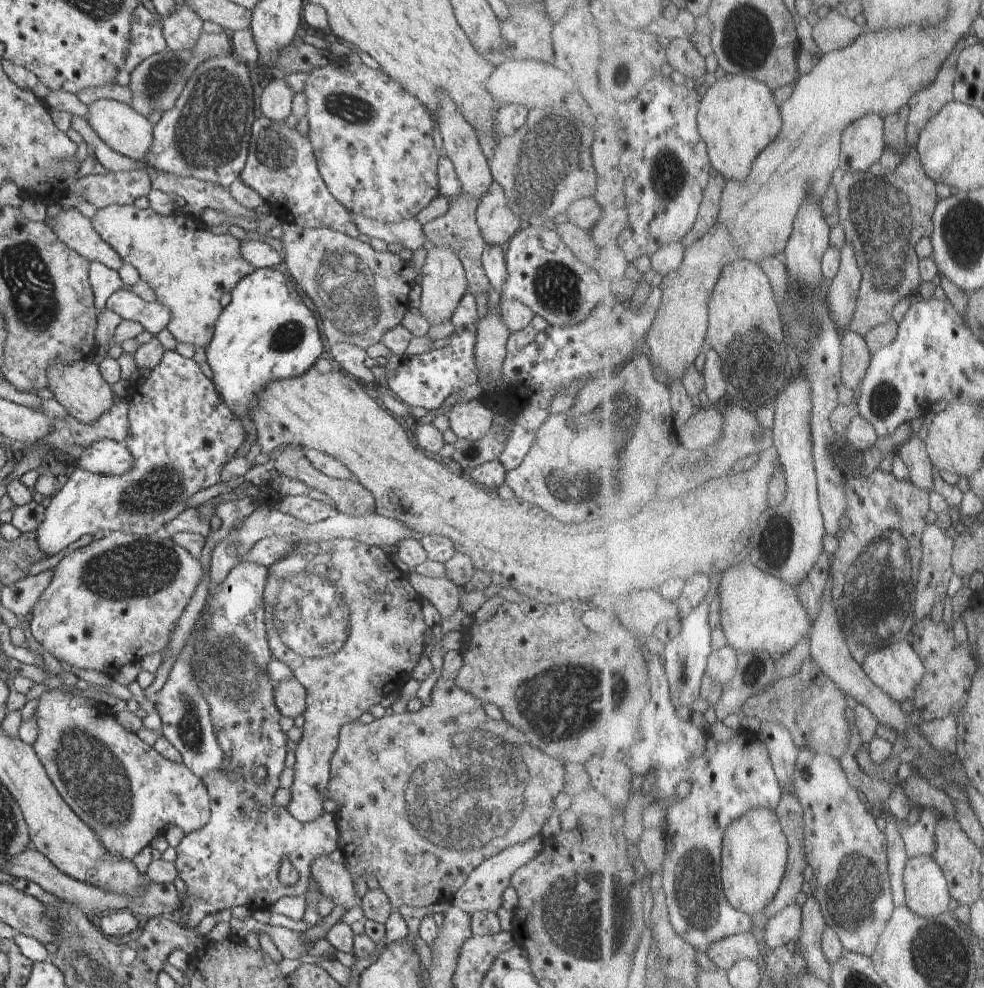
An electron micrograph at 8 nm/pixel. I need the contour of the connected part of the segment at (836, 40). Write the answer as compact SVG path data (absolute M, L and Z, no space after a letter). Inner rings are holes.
M834 8L814 27L814 38L826 55L852 46L864 33L864 28L855 19L838 8Z

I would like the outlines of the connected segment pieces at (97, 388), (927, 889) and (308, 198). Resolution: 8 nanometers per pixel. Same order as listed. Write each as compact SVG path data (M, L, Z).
M86 359L48 365L46 387L54 394L53 398L81 423L93 423L109 411L115 400L112 387L102 378L99 366Z
M918 854L906 866L908 902L905 905L925 917L935 917L950 911L953 897L944 867L936 858Z
M266 115L255 118L247 159L239 178L257 190L271 208L276 208L282 222L296 223L305 229L330 227L352 238L360 236L350 211L332 196L321 178L308 134L301 134L296 127L290 128L285 120L273 121Z

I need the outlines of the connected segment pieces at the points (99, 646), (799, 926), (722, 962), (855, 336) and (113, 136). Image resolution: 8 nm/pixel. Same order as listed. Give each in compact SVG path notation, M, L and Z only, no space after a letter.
M112 531L108 536L97 540L93 539L89 544L86 544L86 546L70 552L66 557L60 560L54 570L55 573L50 584L44 589L37 603L33 606L33 615L29 626L32 636L34 636L36 642L38 642L46 652L52 654L58 661L67 662L69 665L75 666L76 668L89 668L90 670L96 670L96 672L104 672L111 677L125 664L138 662L143 656L146 656L146 654L164 652L172 630L176 628L182 611L186 608L190 598L192 598L192 594L194 594L194 590L196 590L196 586L198 586L202 574L204 574L199 559L192 557L188 551L175 543L171 536L163 533L163 531L156 532L153 535L142 536L122 531Z
M796 903L786 908L769 921L765 933L765 941L772 949L800 942L805 933L805 905Z
M742 933L720 941L714 945L709 956L719 968L730 972L739 962L762 956L762 942L756 938L756 933Z
M850 331L844 336L844 344L844 386L853 389L862 388L863 382L868 376L874 353L871 351L866 336L856 331Z
M100 98L87 107L87 121L112 150L135 161L147 160L147 154L153 143L154 125L147 117L134 110L130 105L115 99Z

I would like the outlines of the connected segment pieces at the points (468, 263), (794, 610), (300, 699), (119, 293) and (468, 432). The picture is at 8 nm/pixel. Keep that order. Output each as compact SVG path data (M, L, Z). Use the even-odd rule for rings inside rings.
M462 195L457 197L455 200L452 200L451 207L446 213L448 220L446 220L446 222L444 222L444 218L432 220L432 222L423 225L423 231L427 239L436 247L450 246L450 248L454 250L455 255L460 259L466 276L468 277L468 292L474 294L474 296L478 294L487 294L488 296L487 290L490 284L481 261L486 242L481 235L477 221L477 206L480 201L481 199L474 195ZM442 226L446 226L446 230L449 230L447 236L442 235Z
M746 557L736 561L724 572L721 602L729 644L740 652L763 650L777 657L783 656L810 638L815 628L816 621L799 598L798 588L763 571Z
M294 677L275 682L273 697L277 709L284 716L296 718L305 711L307 689Z
M118 289L108 298L106 309L118 314L127 321L139 322L144 330L154 336L167 328L169 312L158 301L144 301L132 291Z
M476 399L459 400L446 414L451 428L458 439L478 440L488 436L494 410Z

